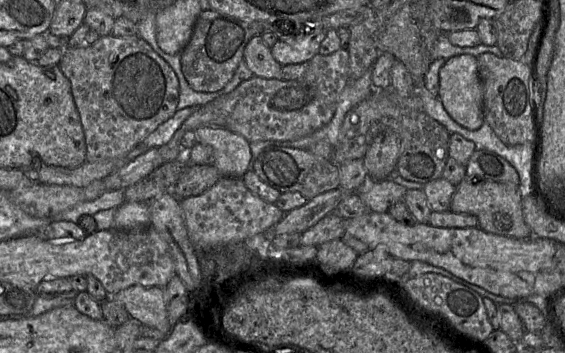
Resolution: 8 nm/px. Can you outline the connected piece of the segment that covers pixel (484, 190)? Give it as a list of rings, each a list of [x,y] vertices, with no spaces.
[[[465,176],[456,186],[451,199],[450,211],[476,216],[478,227],[487,233],[518,239],[534,237],[532,236],[530,227],[523,218],[522,196],[519,186],[509,186],[497,182],[484,182],[479,176],[473,178]]]

